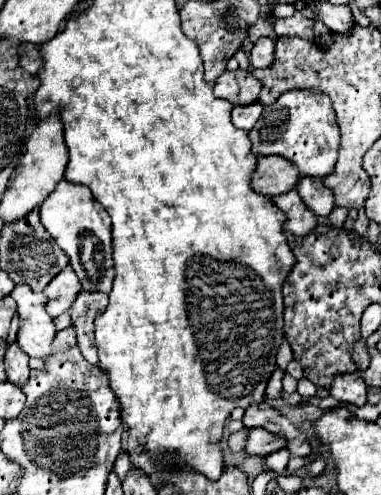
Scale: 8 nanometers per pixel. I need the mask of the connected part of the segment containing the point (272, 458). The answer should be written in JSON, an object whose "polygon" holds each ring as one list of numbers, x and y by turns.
{"polygon":[[282,448,282,450,272,452,270,456,266,456,266,458,264,458,264,464,266,464,268,470,280,474,280,472,284,472,284,468,286,468,286,464,288,464,288,458,290,458,290,454,286,452,286,448]]}

